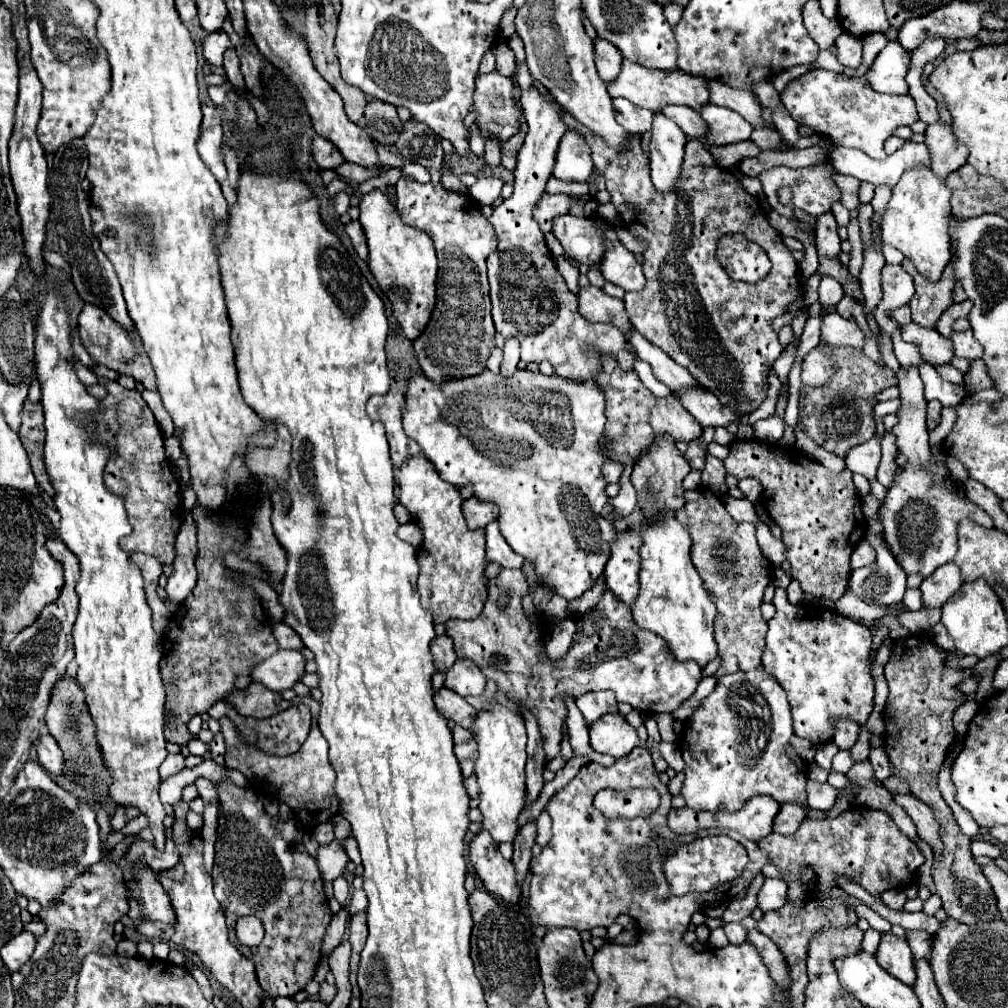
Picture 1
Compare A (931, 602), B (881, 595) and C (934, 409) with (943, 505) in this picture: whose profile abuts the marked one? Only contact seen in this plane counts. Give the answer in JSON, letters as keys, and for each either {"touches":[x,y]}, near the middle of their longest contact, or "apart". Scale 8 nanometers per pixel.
{"A":{"touches":[938,568]},"B":{"touches":[895,559]},"C":{"touches":[926,417]}}

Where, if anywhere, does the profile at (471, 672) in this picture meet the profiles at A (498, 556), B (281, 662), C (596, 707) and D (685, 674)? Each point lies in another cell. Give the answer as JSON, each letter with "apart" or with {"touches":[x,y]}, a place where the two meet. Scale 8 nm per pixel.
{"A":"apart","B":"apart","C":"apart","D":{"touches":[475,665]}}

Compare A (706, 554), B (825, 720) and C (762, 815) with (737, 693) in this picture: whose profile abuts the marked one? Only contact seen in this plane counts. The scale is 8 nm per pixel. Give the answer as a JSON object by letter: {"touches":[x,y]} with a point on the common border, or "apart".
{"A":{"touches":[739,670]},"B":{"touches":[785,693]},"C":{"touches":[748,799]}}

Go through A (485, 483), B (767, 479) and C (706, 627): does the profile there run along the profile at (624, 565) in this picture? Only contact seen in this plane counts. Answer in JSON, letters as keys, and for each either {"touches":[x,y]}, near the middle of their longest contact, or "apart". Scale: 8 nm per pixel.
{"A":{"touches":[610,555]},"B":"apart","C":{"touches":[639,565]}}

